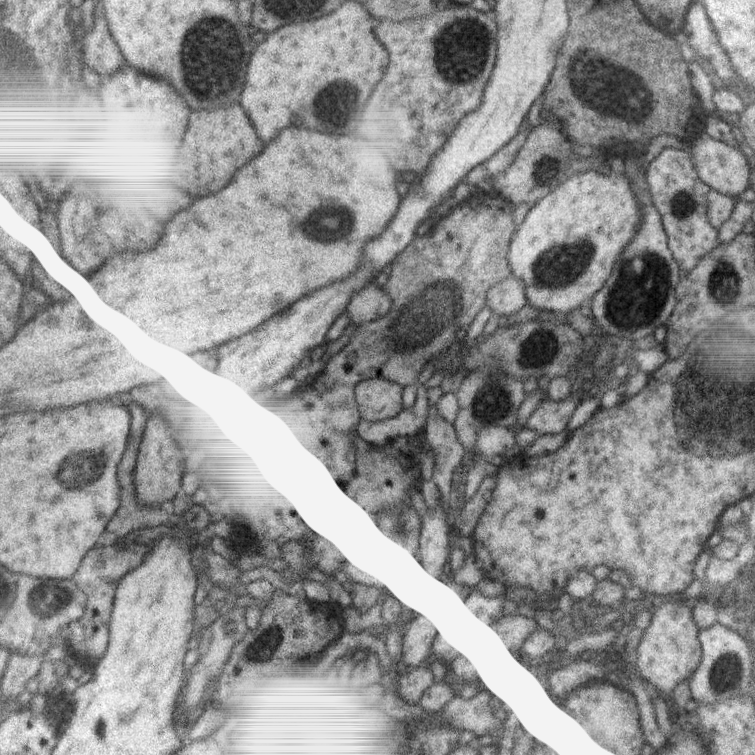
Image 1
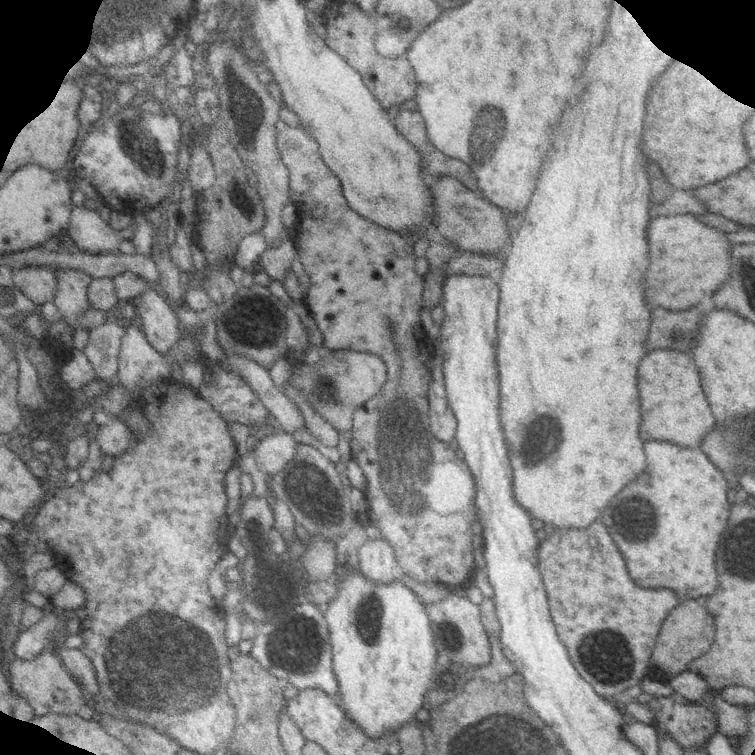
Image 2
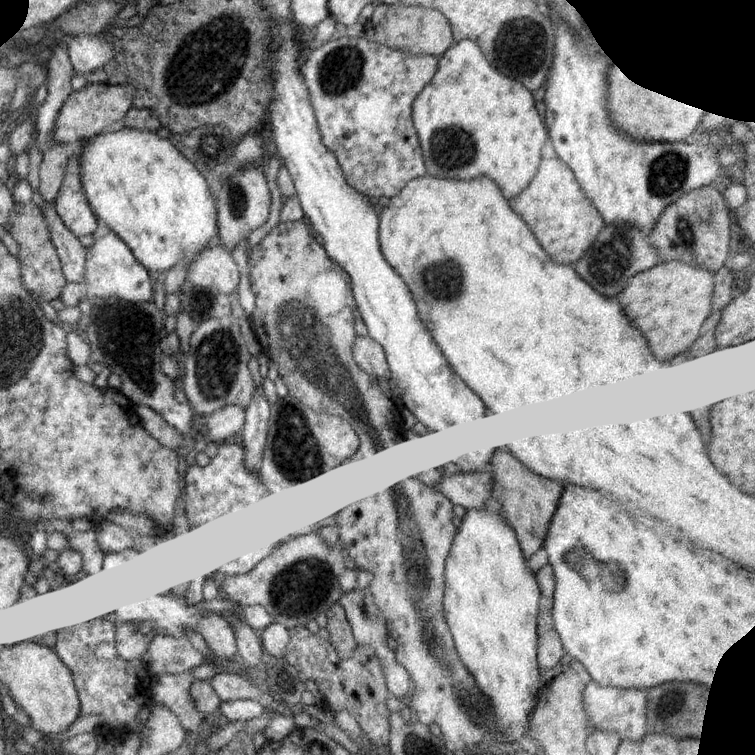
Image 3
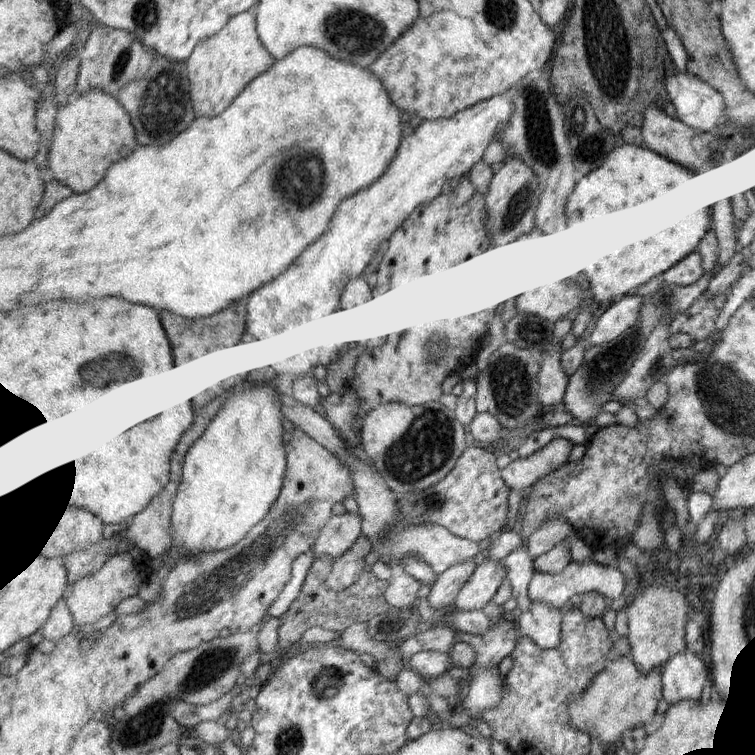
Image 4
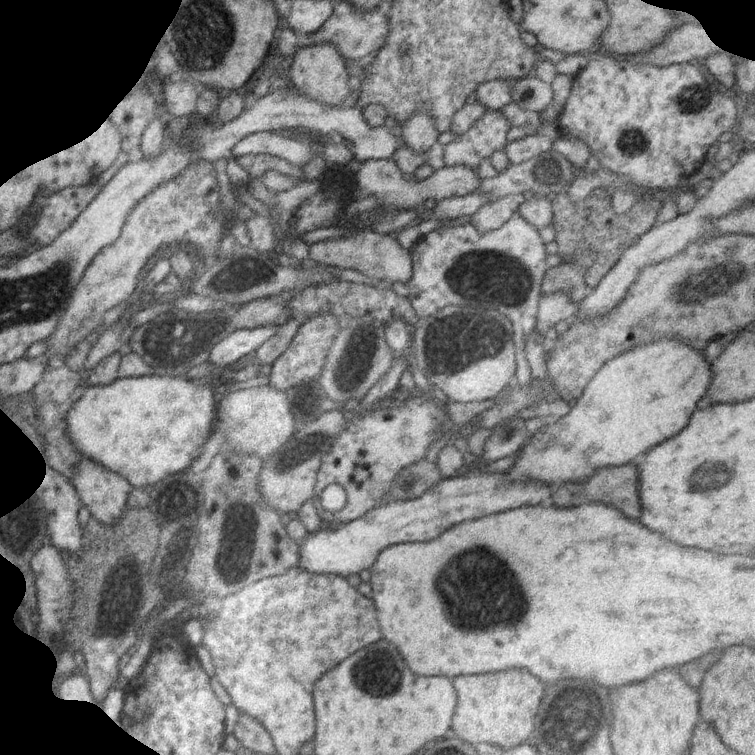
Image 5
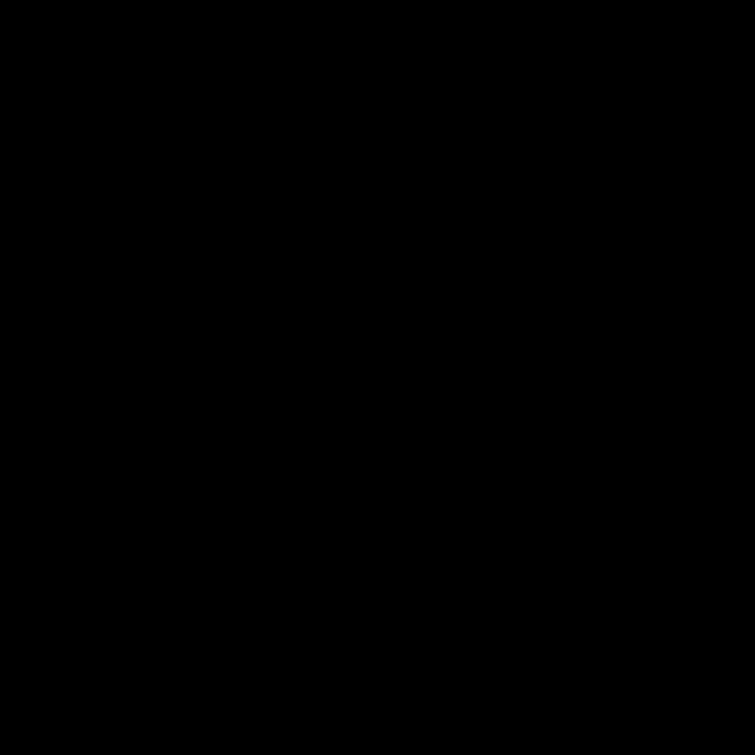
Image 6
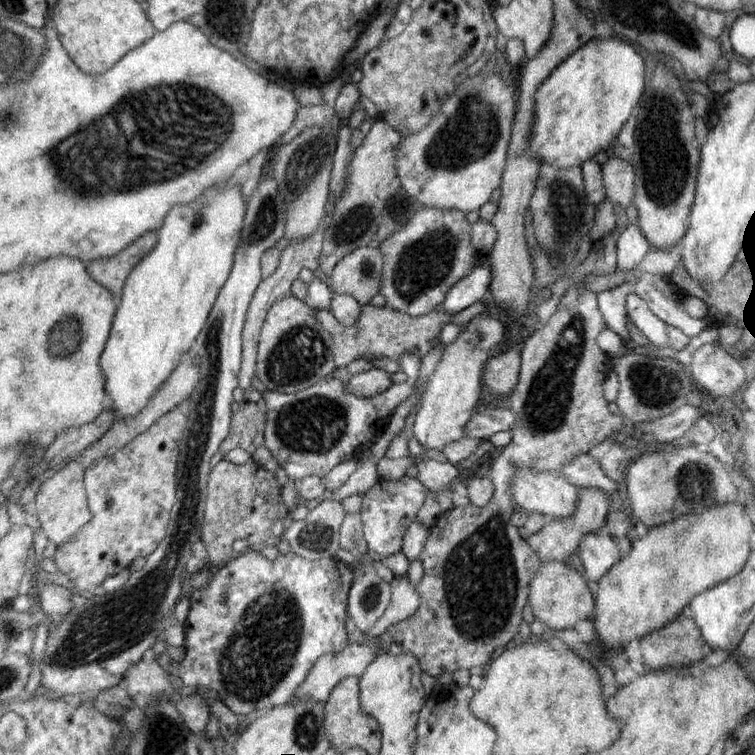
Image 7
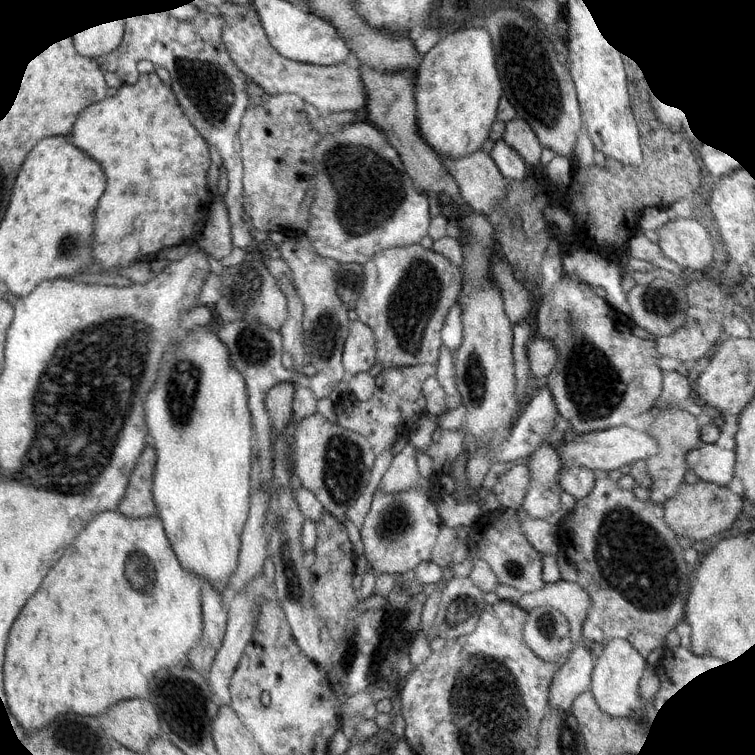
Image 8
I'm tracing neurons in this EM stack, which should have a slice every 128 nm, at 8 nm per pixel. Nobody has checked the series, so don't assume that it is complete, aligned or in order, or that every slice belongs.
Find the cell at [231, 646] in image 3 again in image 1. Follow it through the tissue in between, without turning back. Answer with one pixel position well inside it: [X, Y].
[416, 642]

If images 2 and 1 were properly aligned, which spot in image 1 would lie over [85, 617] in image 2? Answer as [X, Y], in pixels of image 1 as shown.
[726, 488]

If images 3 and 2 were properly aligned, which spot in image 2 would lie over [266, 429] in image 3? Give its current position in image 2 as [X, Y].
[321, 422]

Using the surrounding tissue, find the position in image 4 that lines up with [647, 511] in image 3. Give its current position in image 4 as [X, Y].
[71, 309]

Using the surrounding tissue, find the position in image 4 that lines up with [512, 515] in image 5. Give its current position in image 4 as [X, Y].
[275, 257]

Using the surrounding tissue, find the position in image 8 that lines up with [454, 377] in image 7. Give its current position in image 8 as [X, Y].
[496, 393]

